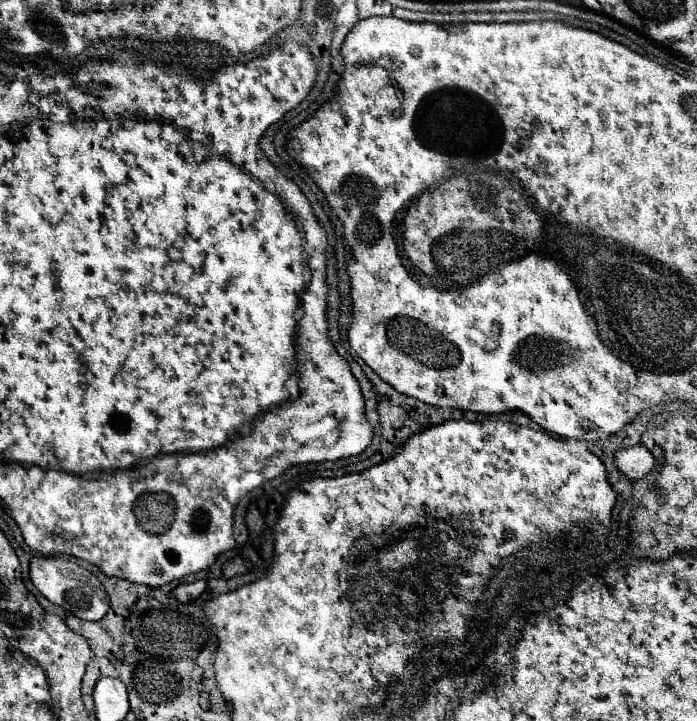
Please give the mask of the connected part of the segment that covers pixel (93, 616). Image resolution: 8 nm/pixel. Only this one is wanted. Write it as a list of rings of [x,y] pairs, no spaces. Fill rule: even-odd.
[[[36,556],[30,560],[30,580],[52,604],[62,606],[70,614],[78,616],[80,620],[96,622],[96,620],[102,620],[108,612],[108,594],[100,584],[100,580],[70,560]]]

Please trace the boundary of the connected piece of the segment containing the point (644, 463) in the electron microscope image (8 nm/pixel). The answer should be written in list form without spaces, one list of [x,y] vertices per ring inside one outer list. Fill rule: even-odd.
[[[636,444],[618,450],[614,454],[614,464],[628,480],[640,480],[652,470],[654,456],[642,444]]]

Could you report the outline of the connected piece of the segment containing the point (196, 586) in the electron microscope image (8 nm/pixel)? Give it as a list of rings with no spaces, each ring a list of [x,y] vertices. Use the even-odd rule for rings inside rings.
[[[196,580],[196,582],[180,584],[180,586],[174,590],[174,596],[176,596],[178,602],[182,602],[182,604],[192,604],[204,590],[206,590],[206,582],[204,582],[204,580]]]

